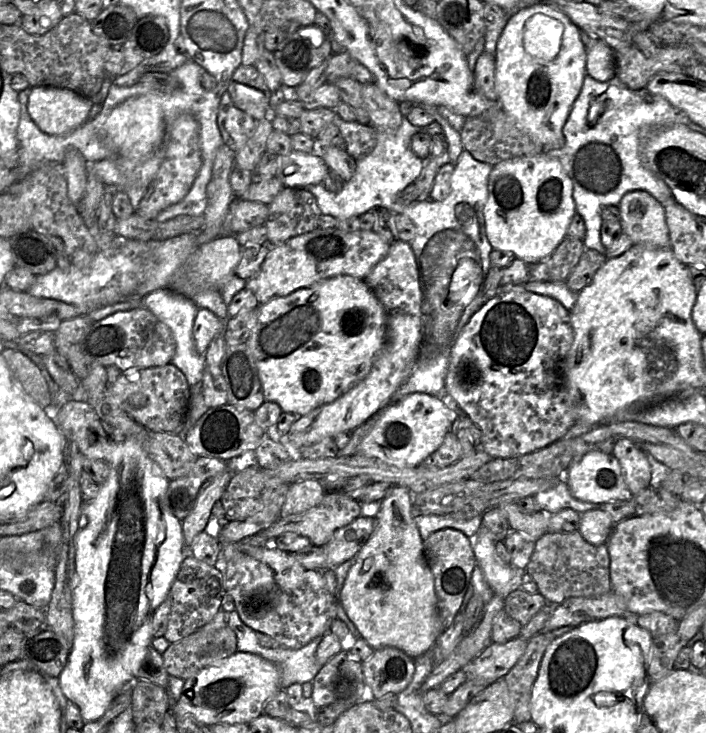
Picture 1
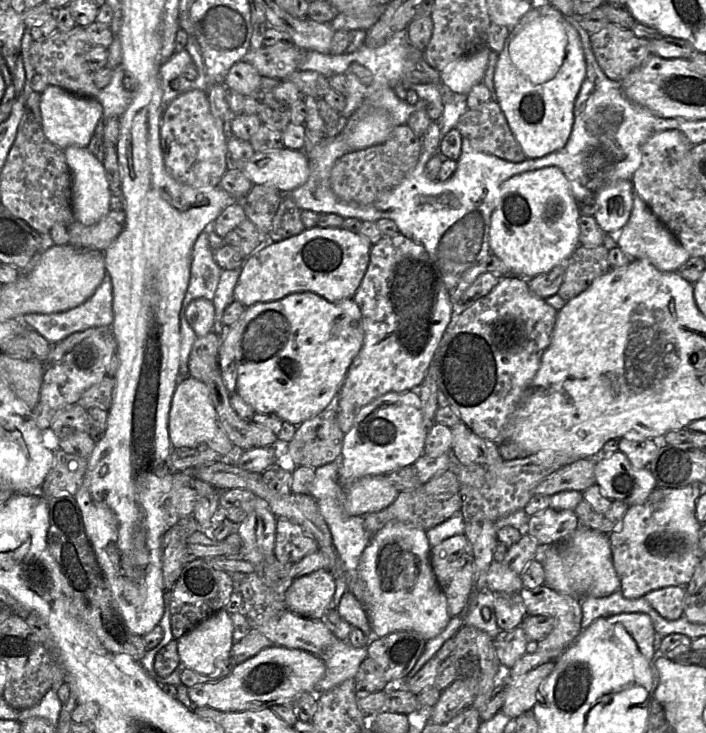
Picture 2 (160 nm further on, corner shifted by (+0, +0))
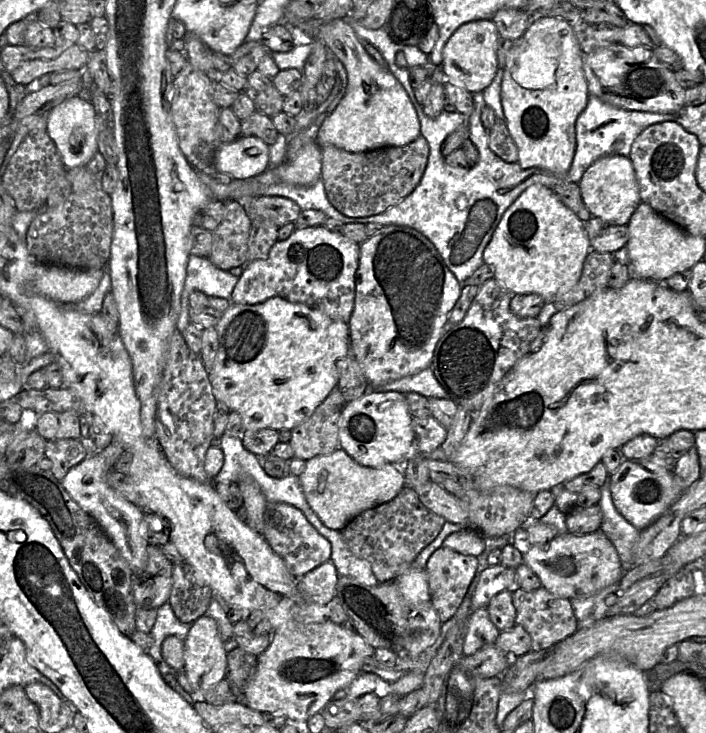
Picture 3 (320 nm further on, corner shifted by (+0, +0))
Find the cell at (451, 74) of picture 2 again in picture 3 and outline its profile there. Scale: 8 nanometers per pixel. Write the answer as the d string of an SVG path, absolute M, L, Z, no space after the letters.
M492 19L471 21L460 26L443 50L442 71L446 81L470 93L483 92L498 70L497 47L499 33Z

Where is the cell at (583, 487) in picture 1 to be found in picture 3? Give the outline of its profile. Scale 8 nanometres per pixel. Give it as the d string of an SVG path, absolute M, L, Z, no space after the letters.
M624 459L608 478L613 504L618 512L639 531L650 526L675 502L673 473L657 474L646 470L637 461Z

